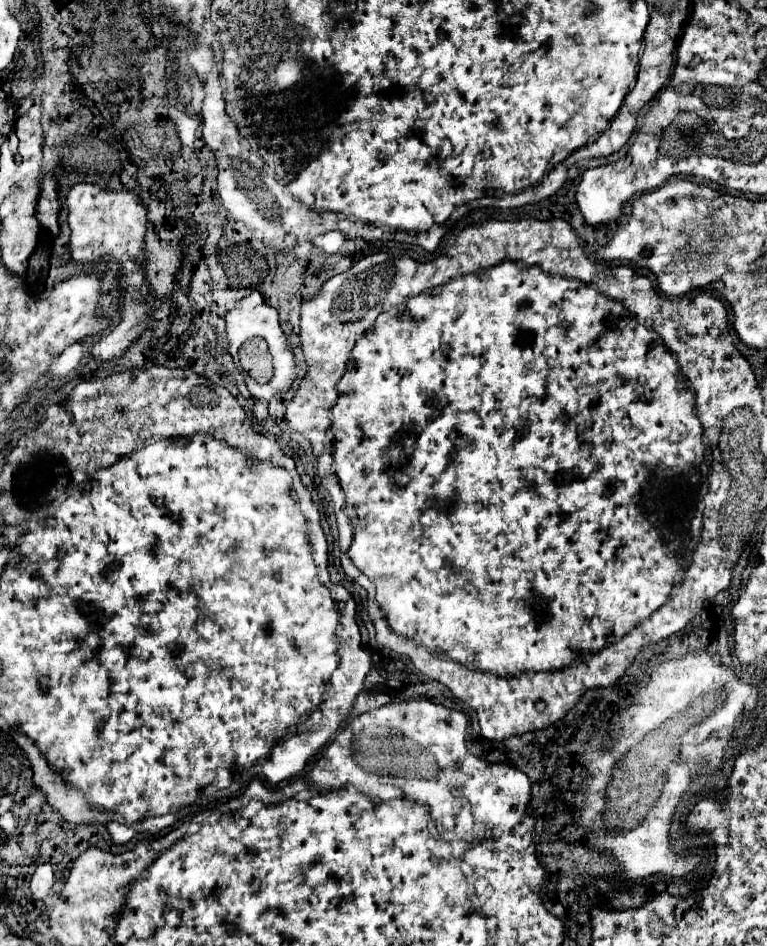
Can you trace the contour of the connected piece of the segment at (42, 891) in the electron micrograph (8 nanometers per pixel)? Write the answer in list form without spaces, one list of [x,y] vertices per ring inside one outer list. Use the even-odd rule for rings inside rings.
[[[43,863],[35,869],[33,877],[31,877],[31,893],[33,893],[33,899],[45,899],[49,889],[53,887],[55,883],[55,873],[53,873],[53,867],[51,863]]]

